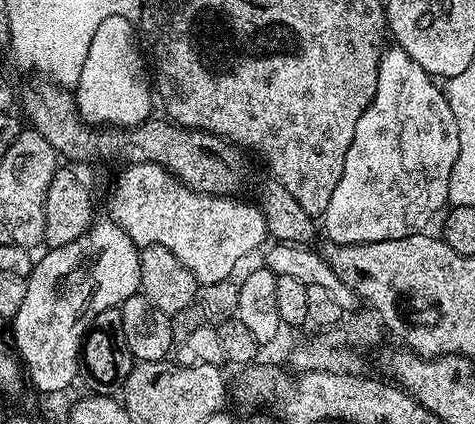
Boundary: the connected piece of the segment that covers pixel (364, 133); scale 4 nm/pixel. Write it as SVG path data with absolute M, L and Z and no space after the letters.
M387 48L378 64L376 93L356 123L352 147L348 147L348 155L344 155L340 183L336 183L336 191L332 191L332 199L320 221L321 228L326 228L325 236L338 245L359 245L362 241L404 239L419 232L437 209L447 208L448 183L459 151L456 119L439 82L426 73L408 51Z

